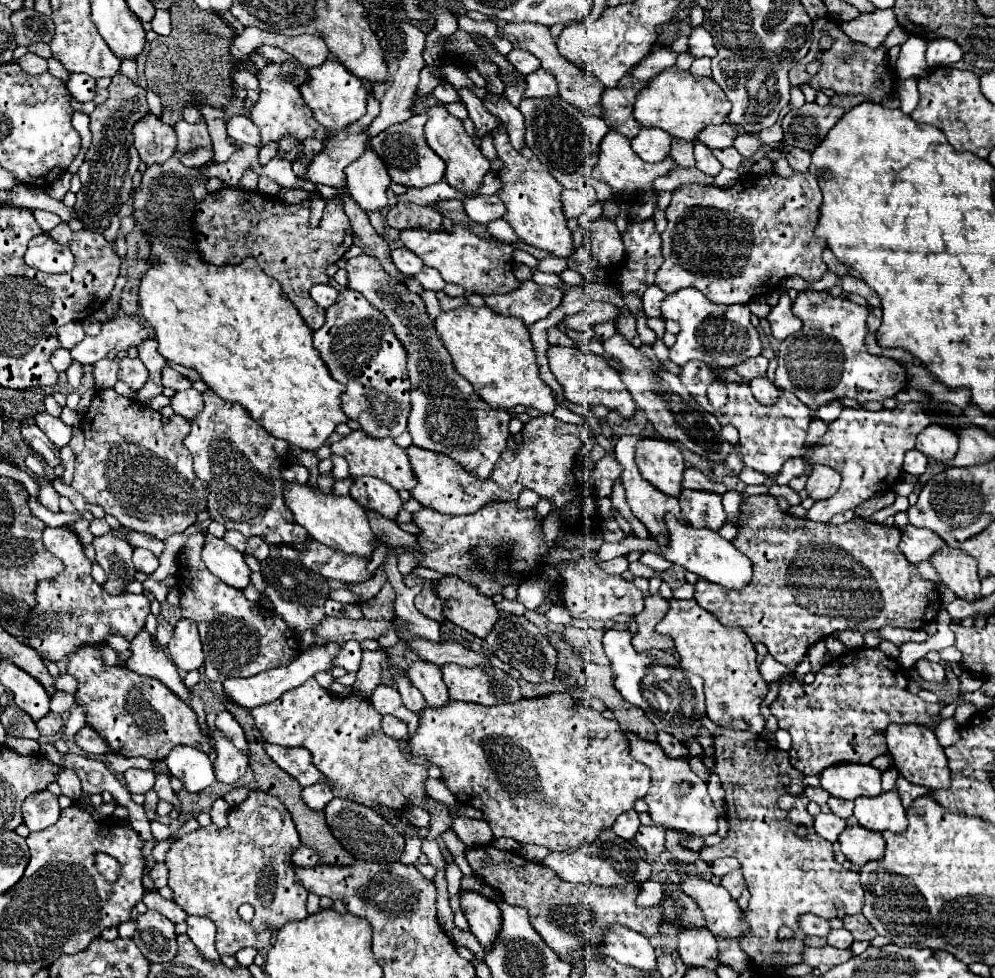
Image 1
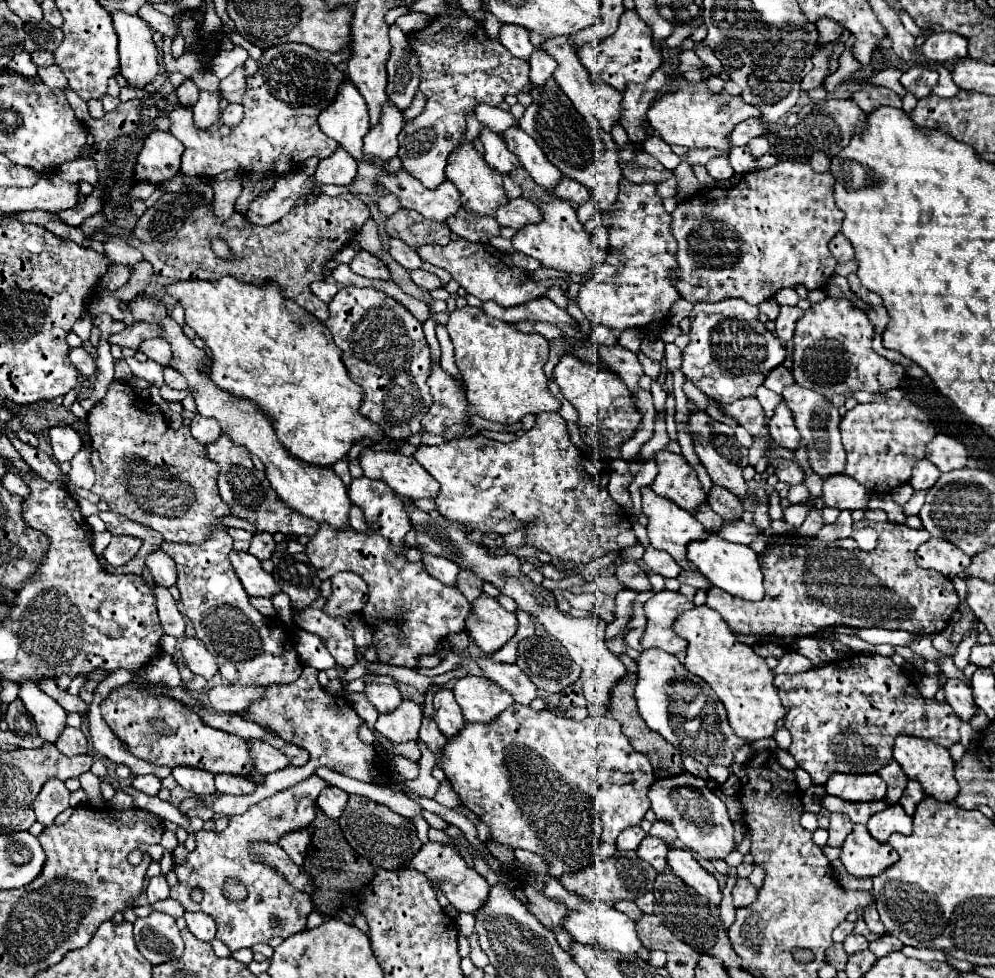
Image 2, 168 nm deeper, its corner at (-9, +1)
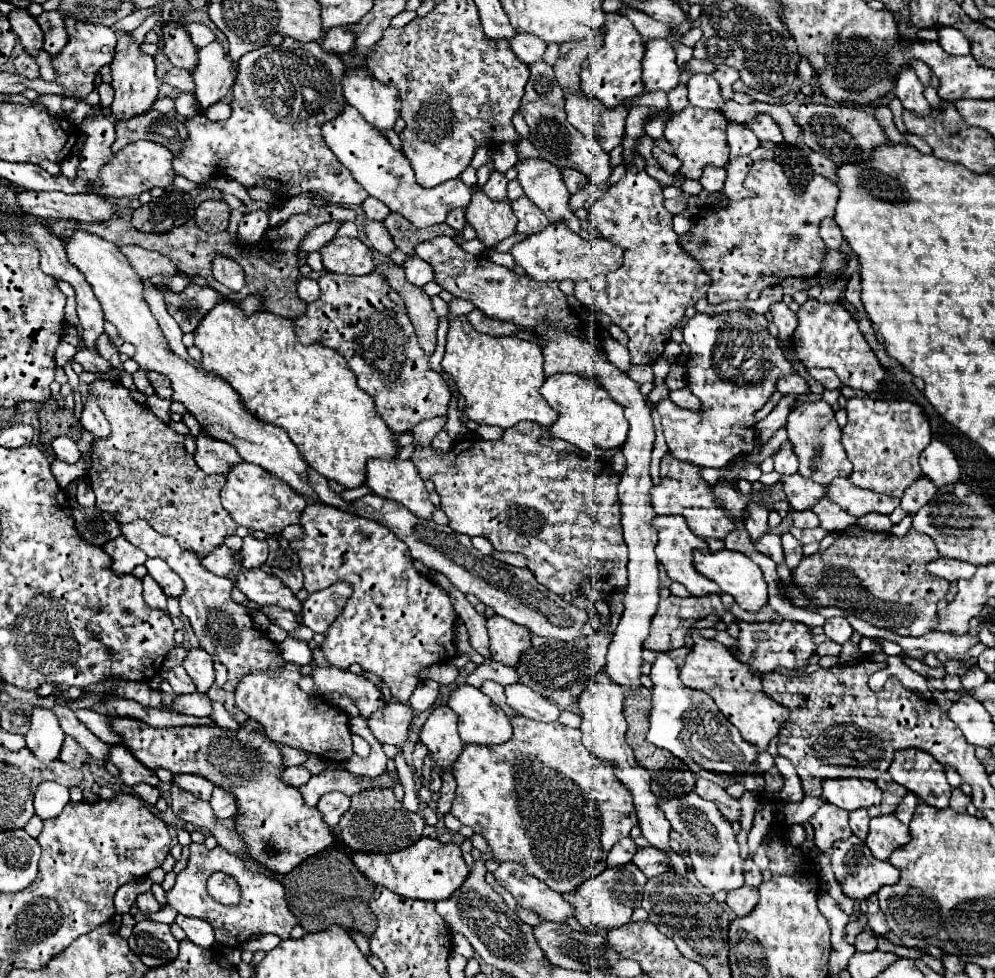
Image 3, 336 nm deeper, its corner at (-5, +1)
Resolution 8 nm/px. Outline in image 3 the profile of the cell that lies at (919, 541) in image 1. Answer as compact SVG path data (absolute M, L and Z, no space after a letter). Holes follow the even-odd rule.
M939 557L939 559L927 563L927 571L937 577L943 577L947 581L957 581L957 579L971 579L975 575L975 565L961 563L957 559Z

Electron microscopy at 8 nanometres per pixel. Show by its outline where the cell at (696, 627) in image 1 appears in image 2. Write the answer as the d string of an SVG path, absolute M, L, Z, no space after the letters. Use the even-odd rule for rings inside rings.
M707 605L685 611L685 615L677 619L675 631L689 641L685 667L717 693L727 709L733 731L749 741L773 737L775 723L783 719L787 709L779 701L777 689L773 687L773 671L767 667L765 659L755 655L749 645L741 645L721 615Z

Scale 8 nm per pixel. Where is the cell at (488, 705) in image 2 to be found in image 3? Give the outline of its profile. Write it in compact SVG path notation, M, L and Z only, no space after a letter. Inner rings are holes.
M459 685L449 697L449 707L459 717L459 735L465 745L499 745L511 737L505 711L473 685Z

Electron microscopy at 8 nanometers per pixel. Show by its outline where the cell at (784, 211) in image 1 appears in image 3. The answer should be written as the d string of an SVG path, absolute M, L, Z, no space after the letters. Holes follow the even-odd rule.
M755 161L743 185L751 189L751 197L729 201L725 209L705 207L691 231L679 237L681 247L701 263L713 281L707 291L711 305L731 299L745 301L753 289L763 291L787 277L809 279L821 273L825 243L819 237L819 225L825 217L835 215L839 189L819 175L813 175L801 189L785 177L783 167L775 161Z

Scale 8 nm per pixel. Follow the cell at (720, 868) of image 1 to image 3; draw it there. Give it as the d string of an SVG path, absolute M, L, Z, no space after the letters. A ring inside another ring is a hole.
M745 859L743 875L745 875L745 883L747 885L759 885L761 883L761 869L751 859Z

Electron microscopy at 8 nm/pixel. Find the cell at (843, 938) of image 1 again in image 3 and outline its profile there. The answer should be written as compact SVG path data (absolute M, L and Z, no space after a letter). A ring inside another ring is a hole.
M859 933L857 937L855 937L855 951L875 951L877 949L877 943L875 943L875 937L873 937L873 933Z

